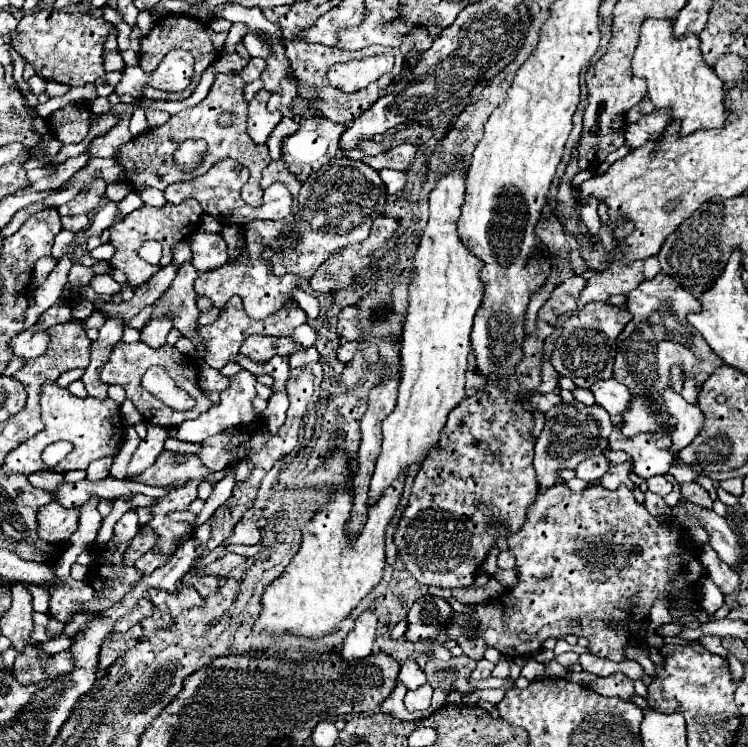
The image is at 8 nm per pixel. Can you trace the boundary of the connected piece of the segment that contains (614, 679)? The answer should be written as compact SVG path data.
M613 673L609 677L597 677L593 683L593 691L597 691L603 697L619 697L619 699L633 699L635 689L633 681L627 679L623 673Z

